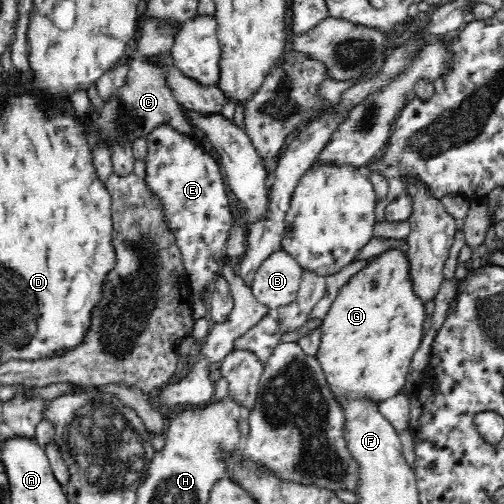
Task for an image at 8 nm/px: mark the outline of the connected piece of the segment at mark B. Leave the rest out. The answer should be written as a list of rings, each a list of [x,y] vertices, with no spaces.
[[[283,249],[269,254],[259,264],[251,280],[254,296],[275,309],[296,298],[303,268]]]

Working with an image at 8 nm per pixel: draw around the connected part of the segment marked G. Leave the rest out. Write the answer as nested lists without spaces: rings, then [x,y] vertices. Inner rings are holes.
[[[390,247],[368,262],[340,288],[321,324],[321,344],[316,354],[338,402],[346,394],[358,394],[384,402],[400,393],[405,385],[414,354],[421,346],[426,320],[424,299],[414,289],[407,247]]]

